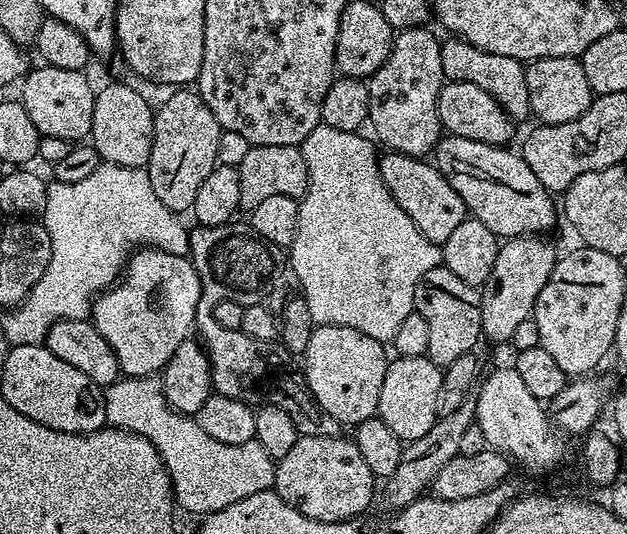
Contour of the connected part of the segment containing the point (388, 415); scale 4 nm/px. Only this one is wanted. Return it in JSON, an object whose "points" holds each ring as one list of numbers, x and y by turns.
{"points":[[396,356,388,364,385,383,381,383,381,399,377,416,393,430,393,435,397,435,400,441,406,443,421,439,421,435,425,435,425,431,433,427,433,423,439,417,437,394,442,378,443,369,434,365,427,356]]}

